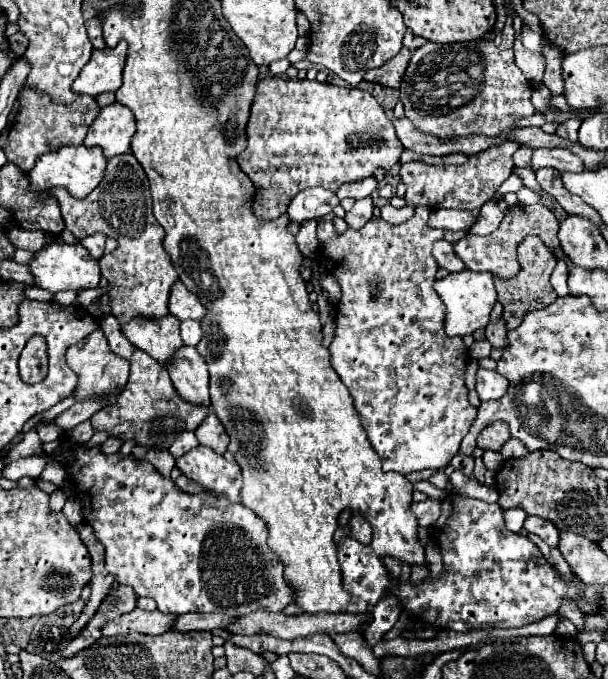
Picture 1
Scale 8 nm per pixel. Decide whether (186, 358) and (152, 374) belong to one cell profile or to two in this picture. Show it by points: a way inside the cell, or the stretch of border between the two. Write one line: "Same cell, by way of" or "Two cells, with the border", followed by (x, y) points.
Two cells, with the border (165, 365), (172, 379), (172, 384), (183, 401), (191, 402), (191, 405), (206, 405), (210, 407)

